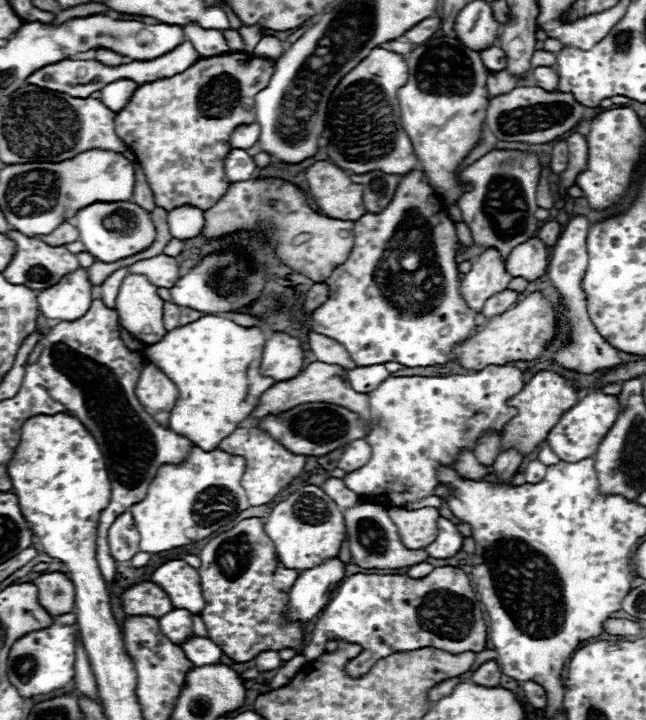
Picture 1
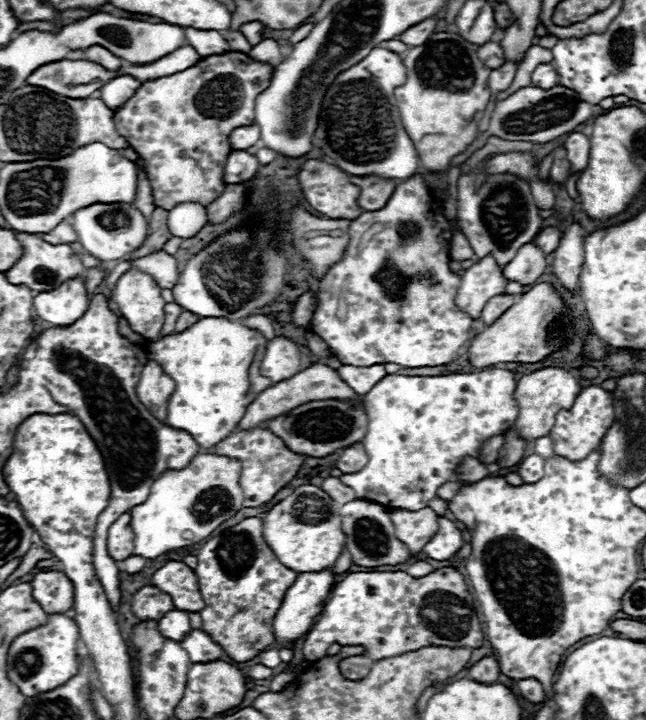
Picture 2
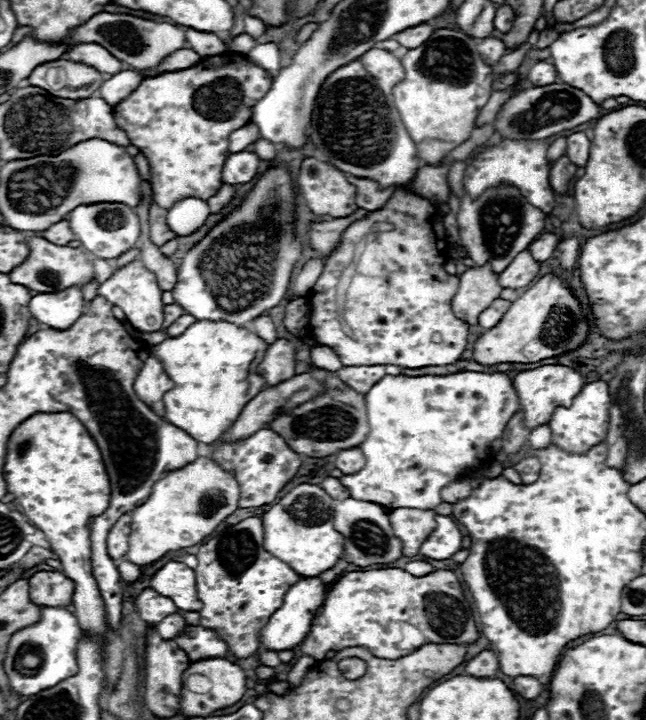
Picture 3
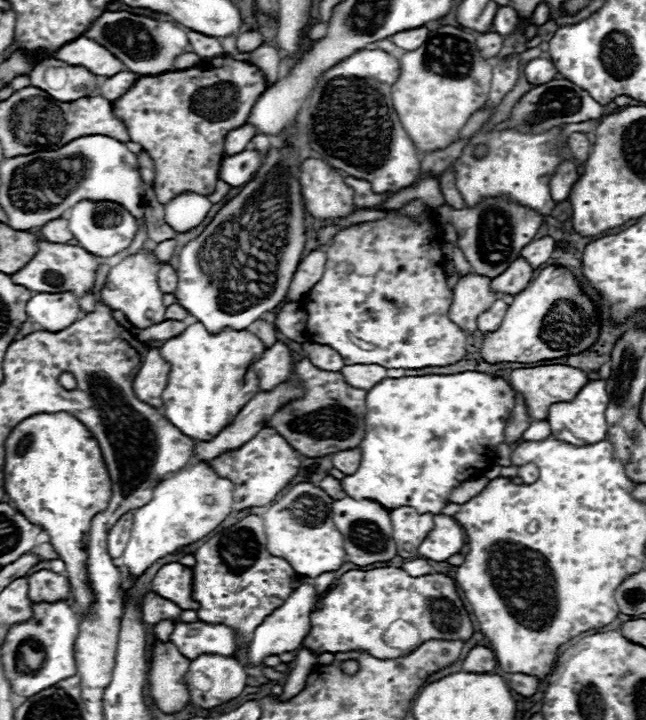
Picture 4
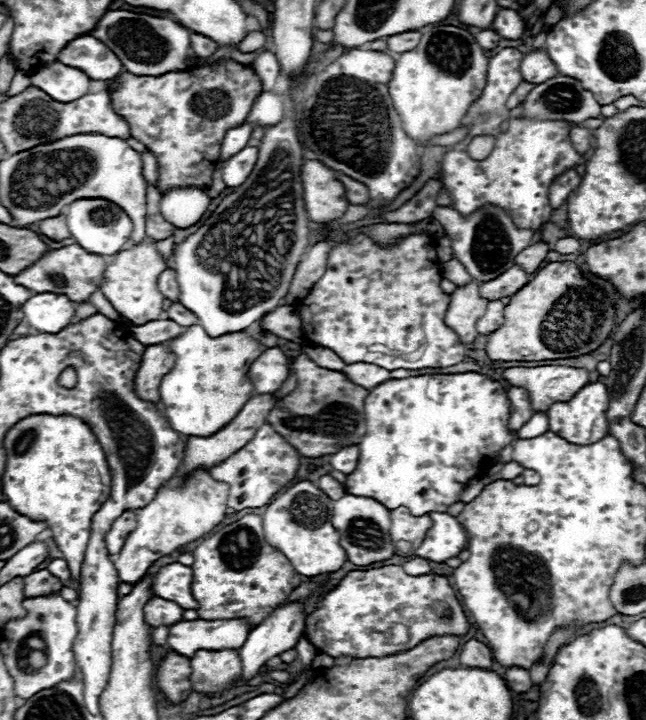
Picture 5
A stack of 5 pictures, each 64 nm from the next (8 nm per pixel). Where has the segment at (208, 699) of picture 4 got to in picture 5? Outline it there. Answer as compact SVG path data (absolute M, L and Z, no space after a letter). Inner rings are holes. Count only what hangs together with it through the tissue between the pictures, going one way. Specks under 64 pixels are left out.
M198 650L190 658L194 688L204 694L224 692L240 676L240 658L236 650Z

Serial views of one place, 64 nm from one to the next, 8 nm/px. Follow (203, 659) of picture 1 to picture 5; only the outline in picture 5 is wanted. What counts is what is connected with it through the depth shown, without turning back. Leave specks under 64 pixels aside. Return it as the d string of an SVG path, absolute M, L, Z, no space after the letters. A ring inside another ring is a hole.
M246 618L238 620L182 620L170 626L166 646L192 658L198 650L240 648L248 636Z

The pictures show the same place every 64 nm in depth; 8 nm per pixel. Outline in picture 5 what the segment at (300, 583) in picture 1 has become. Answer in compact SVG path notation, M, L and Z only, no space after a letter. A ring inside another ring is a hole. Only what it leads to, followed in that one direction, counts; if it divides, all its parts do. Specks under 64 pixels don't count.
M288 604L288 606L282 606L278 610L274 610L272 616L264 618L254 630L250 630L244 646L238 650L238 656L242 660L242 680L238 684L244 684L248 682L250 678L254 678L258 674L258 670L274 656L290 650L296 646L298 638L302 636L304 632L304 620L306 616L302 614L302 604Z

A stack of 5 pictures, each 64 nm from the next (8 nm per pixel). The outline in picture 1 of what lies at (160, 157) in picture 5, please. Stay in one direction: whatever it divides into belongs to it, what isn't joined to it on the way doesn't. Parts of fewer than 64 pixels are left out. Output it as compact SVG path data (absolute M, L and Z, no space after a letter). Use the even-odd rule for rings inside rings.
M230 52L222 56L200 58L180 74L146 82L136 88L130 102L120 112L116 112L116 134L120 134L126 146L136 154L154 194L156 206L172 210L182 204L192 204L200 210L208 210L208 206L220 200L224 190L230 186L224 174L224 160L232 150L230 134L242 124L256 122L254 96L268 86L272 72L272 60L256 58L246 52Z

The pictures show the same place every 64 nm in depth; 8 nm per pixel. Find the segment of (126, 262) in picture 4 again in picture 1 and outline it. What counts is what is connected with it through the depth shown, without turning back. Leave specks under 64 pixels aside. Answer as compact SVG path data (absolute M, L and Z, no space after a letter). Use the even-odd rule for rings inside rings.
M128 274L116 296L114 310L120 316L120 324L144 344L156 344L166 334L162 320L164 300L156 290L146 276Z

